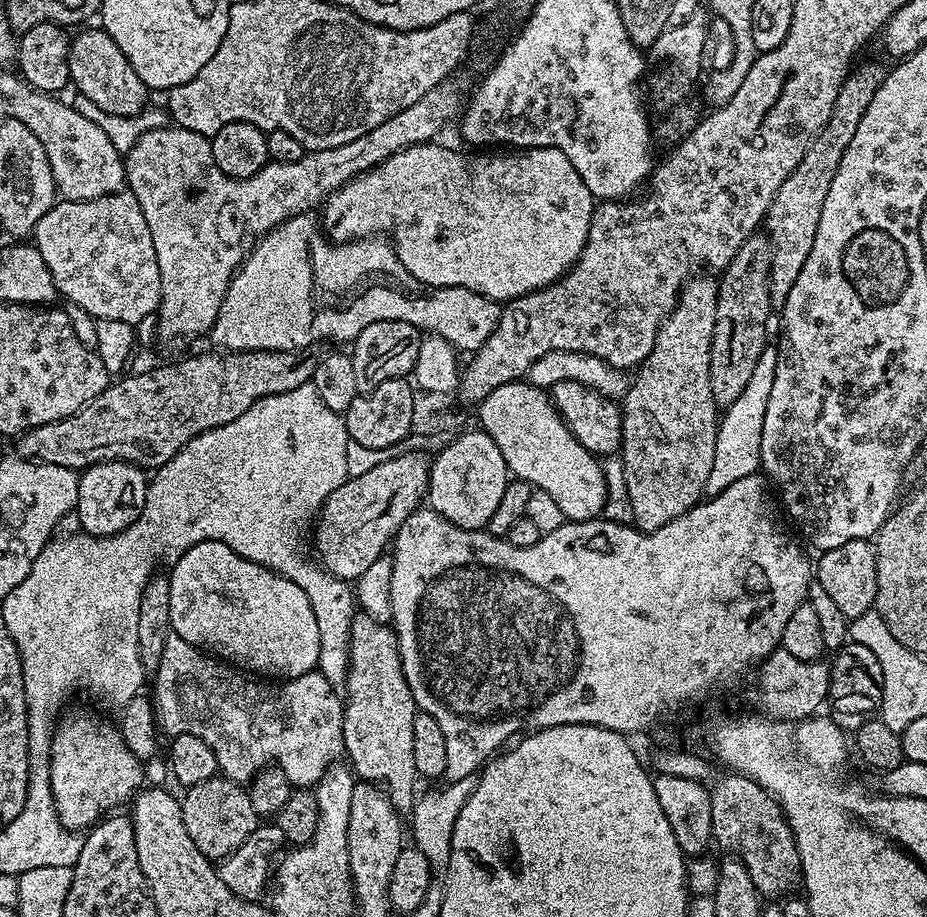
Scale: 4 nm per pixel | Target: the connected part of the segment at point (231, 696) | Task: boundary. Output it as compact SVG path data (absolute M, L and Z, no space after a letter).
M168 634L160 661L156 664L156 681L152 684L151 699L156 705L159 727L169 737L178 734L198 734L202 742L214 750L218 758L219 775L235 784L251 785L253 775L265 766L275 766L293 786L308 790L319 784L328 769L344 756L342 722L344 721L344 700L337 689L319 670L302 674L293 680L279 684L253 678L233 665L190 646L182 637Z

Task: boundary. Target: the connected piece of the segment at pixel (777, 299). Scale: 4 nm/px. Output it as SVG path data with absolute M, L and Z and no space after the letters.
M857 63L845 76L838 90L838 98L832 107L831 118L824 128L812 137L802 162L798 162L790 178L782 182L782 186L772 199L772 205L768 207L766 232L772 243L770 287L773 305L783 305L810 254L810 246L814 246L814 234L818 230L818 218L822 214L822 202L826 202L826 194L830 190L830 182L834 182L834 174L838 174L842 154L846 146L850 146L850 138L854 138L858 122L866 114L874 94L884 81L886 68L882 65L859 64Z

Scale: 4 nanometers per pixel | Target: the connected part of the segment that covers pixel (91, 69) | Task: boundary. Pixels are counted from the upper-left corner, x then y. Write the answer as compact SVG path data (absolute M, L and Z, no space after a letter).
M85 27L71 41L68 50L68 74L71 83L104 116L139 116L145 111L144 104L150 96L150 89L144 85L142 78L130 66L126 54L110 38L103 27Z

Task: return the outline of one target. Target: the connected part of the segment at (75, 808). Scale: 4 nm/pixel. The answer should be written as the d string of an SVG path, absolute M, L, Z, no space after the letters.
M86 713L59 721L52 734L50 786L54 790L54 806L64 828L88 830L119 804L127 805L145 783L141 761L128 748L119 727L104 720L92 720Z

